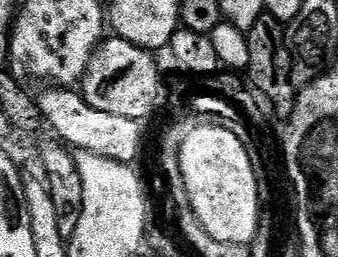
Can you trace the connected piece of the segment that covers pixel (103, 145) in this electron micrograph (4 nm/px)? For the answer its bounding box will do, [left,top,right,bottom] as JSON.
[39,87,142,165]

